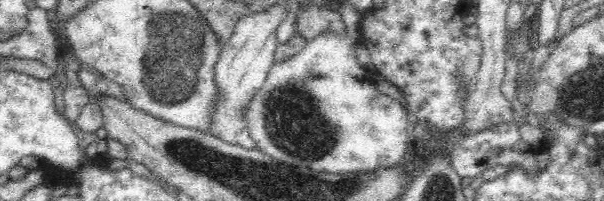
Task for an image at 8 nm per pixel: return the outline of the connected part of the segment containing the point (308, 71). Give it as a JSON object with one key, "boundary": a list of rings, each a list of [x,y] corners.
{"boundary":[[[325,28],[319,35],[315,35],[313,39],[307,41],[301,51],[272,67],[270,73],[265,78],[262,88],[256,93],[246,108],[247,130],[249,130],[249,136],[253,138],[257,149],[278,162],[286,163],[290,167],[313,170],[314,172],[350,174],[357,171],[375,171],[375,169],[390,167],[401,162],[401,159],[405,157],[405,153],[410,151],[410,145],[412,144],[409,136],[407,136],[407,114],[401,104],[393,101],[391,97],[379,93],[373,83],[363,81],[367,69],[359,65],[357,61],[357,54],[355,54],[356,45],[346,36],[345,32],[335,32]]]}

